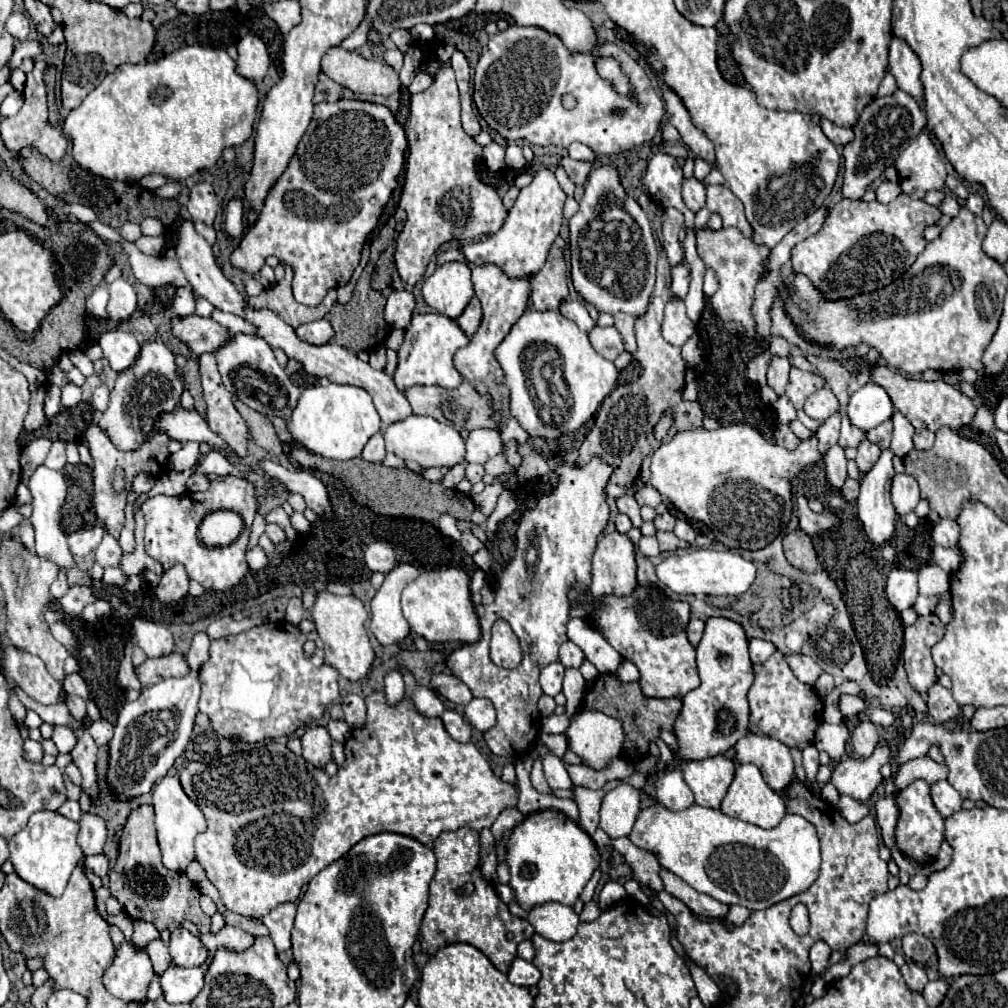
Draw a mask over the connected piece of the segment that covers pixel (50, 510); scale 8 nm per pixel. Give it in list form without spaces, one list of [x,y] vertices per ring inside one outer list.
[[[38,466],[34,470],[34,474],[30,476],[28,488],[32,492],[32,506],[34,506],[34,512],[32,512],[30,520],[32,520],[34,530],[36,530],[36,552],[40,556],[48,556],[62,570],[72,568],[74,560],[72,560],[72,554],[70,554],[68,544],[66,544],[66,534],[60,528],[60,508],[62,508],[64,498],[66,498],[66,480],[64,480],[62,472],[50,470],[46,466]]]

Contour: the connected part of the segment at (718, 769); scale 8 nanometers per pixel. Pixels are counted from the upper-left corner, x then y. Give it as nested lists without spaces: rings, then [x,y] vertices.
[[[722,754],[706,760],[690,760],[682,774],[696,798],[696,804],[718,808],[734,778],[734,762]]]

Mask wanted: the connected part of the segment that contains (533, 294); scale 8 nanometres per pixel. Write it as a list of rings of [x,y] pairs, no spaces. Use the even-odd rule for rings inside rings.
[[[558,236],[550,248],[548,260],[530,278],[530,300],[536,310],[558,310],[568,296],[568,268],[564,260],[564,240]]]

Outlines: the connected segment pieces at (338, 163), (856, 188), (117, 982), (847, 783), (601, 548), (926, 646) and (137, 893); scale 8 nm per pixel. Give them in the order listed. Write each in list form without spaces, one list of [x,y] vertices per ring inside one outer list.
[[[340,98],[332,104],[320,102],[314,106],[314,118],[302,136],[294,158],[286,172],[270,190],[260,218],[254,228],[246,232],[238,250],[232,252],[230,264],[246,272],[258,272],[264,266],[266,256],[274,254],[282,264],[292,266],[294,298],[306,306],[318,306],[328,290],[344,286],[356,266],[360,264],[362,246],[368,234],[376,228],[378,218],[398,184],[398,174],[404,166],[406,134],[394,114],[382,106],[360,100]]]
[[[896,90],[890,96],[876,98],[872,104],[868,104],[868,108],[864,108],[864,112],[860,114],[854,126],[854,134],[856,134],[854,142],[844,148],[846,172],[844,172],[842,194],[846,198],[860,200],[866,188],[872,182],[876,182],[888,166],[894,164],[896,156],[900,156],[900,152],[924,130],[924,126],[926,126],[924,112],[918,108],[916,100],[902,90]]]
[[[124,940],[114,950],[112,964],[104,970],[102,982],[108,992],[124,1002],[140,1002],[146,998],[146,988],[154,976],[150,956],[134,942]]]
[[[880,744],[870,758],[842,760],[834,768],[830,784],[834,784],[834,788],[840,794],[866,802],[870,798],[870,794],[876,790],[876,786],[882,782],[880,766],[888,764],[890,758],[892,758],[890,744]]]
[[[612,532],[612,534],[602,534],[592,558],[592,584],[590,584],[590,592],[594,594],[594,602],[588,606],[573,607],[570,610],[570,617],[580,616],[580,618],[588,618],[588,614],[595,610],[600,603],[602,594],[630,594],[632,588],[636,586],[636,556],[634,556],[634,544],[630,542],[630,538],[622,532]]]
[[[936,614],[918,616],[912,626],[904,628],[904,668],[908,672],[910,684],[920,694],[926,694],[936,682],[936,666],[932,662],[930,648],[940,640],[942,634],[944,624]]]
[[[142,804],[134,808],[122,828],[122,836],[118,842],[118,860],[110,870],[110,892],[124,906],[126,914],[132,920],[152,922],[158,930],[174,930],[182,924],[182,920],[190,920],[198,926],[202,934],[210,932],[210,916],[200,910],[200,890],[194,882],[188,880],[184,872],[172,872],[164,868],[160,860],[160,848],[156,842],[154,828],[154,808]]]

